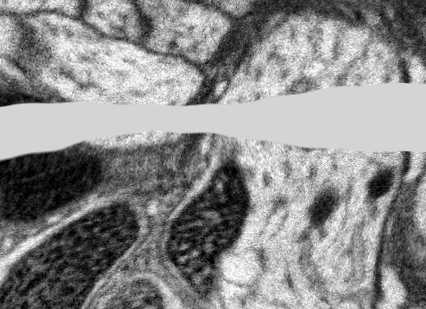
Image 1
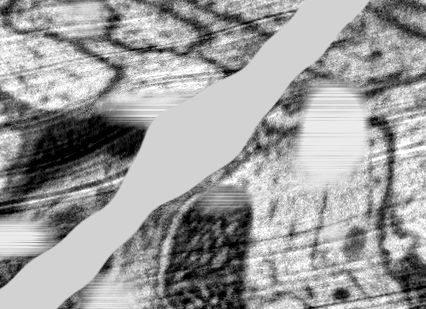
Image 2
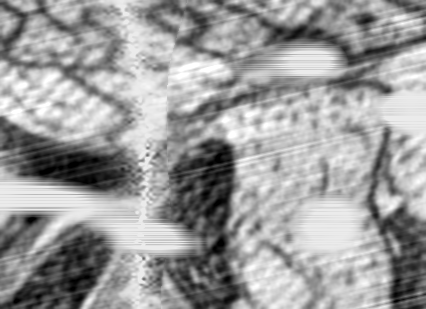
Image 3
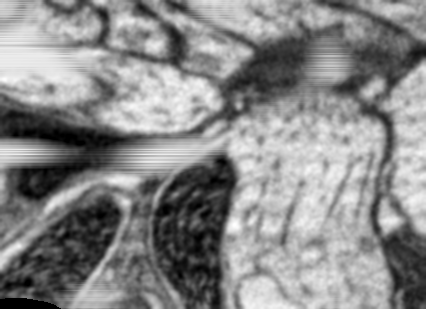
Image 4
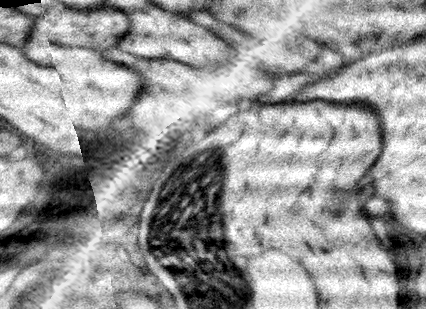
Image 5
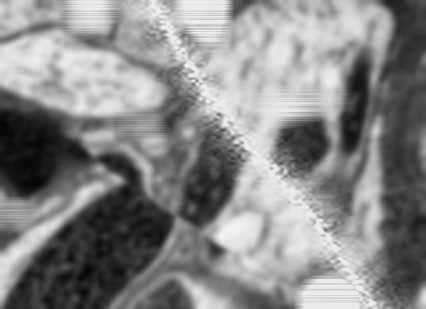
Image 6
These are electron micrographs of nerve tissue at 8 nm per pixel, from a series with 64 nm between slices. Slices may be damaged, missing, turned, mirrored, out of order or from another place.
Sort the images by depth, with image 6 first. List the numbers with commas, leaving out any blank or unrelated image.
6, 1, 4, 3, 2, 5

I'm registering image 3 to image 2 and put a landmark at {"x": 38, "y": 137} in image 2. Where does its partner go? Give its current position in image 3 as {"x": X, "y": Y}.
{"x": 49, "y": 172}

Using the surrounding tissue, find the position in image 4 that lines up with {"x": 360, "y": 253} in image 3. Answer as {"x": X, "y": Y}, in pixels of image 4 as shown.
{"x": 362, "y": 279}

